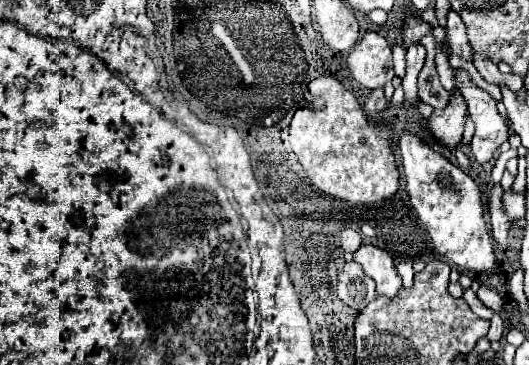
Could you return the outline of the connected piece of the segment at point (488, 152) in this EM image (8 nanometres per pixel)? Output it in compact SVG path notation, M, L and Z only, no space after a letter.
M466 70L459 72L453 85L467 101L469 115L475 121L471 153L477 159L477 163L489 163L495 157L501 143L509 139L509 127L497 111L497 101L487 91L479 89Z

